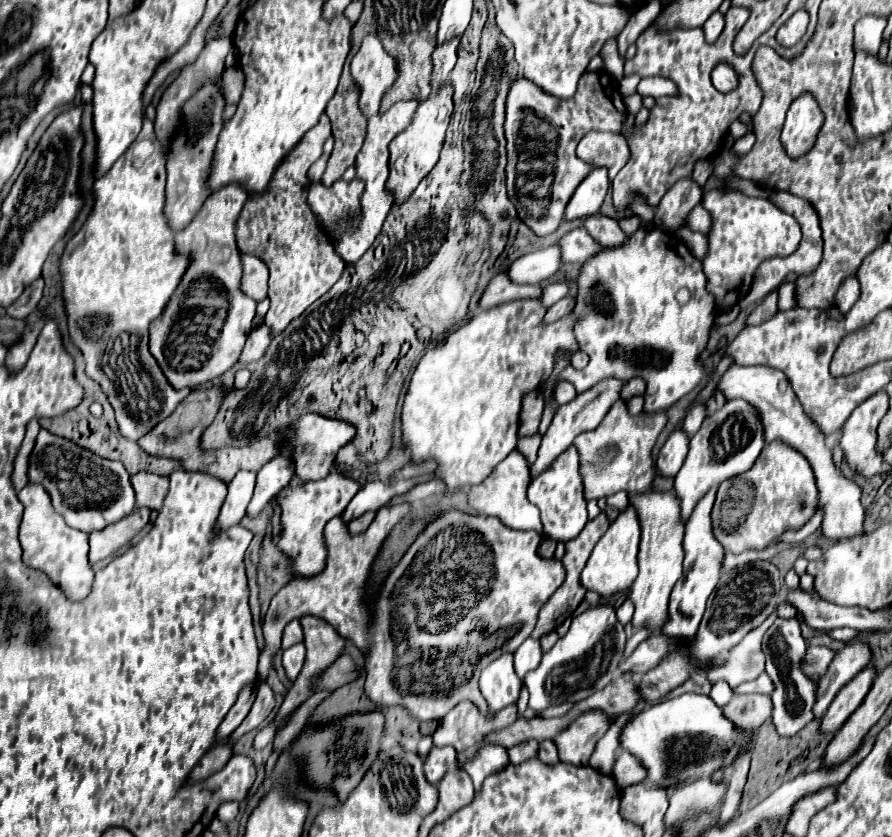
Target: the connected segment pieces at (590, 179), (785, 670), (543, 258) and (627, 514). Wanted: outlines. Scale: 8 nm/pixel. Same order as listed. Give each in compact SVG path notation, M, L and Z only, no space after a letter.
M594 168L572 194L564 216L568 220L574 220L574 218L586 218L596 214L604 202L608 188L610 188L608 172L604 172L604 168Z
M796 616L792 618L776 618L776 624L768 628L762 640L762 648L766 654L766 672L772 678L776 690L772 692L772 702L774 702L774 712L772 720L780 736L794 736L800 728L804 728L814 716L812 716L812 704L816 700L816 682L804 676L798 668L800 658L804 656L806 642L800 634L800 622Z
M552 246L516 258L506 270L506 276L510 280L516 280L516 284L538 284L548 276L552 276L558 268L560 268L560 250Z
M632 506L620 512L620 516L610 524L608 532L600 538L600 542L594 546L592 556L582 570L582 586L586 590L598 592L602 598L610 598L622 590L628 590L632 582L638 576L638 542L640 542L640 526L638 526L638 514Z

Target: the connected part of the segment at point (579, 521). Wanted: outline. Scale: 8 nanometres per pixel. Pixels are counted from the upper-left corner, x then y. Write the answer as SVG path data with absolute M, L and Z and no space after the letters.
M570 446L566 452L562 452L550 464L548 470L530 481L527 497L534 506L540 508L544 534L548 538L554 538L558 542L566 542L566 540L572 540L580 534L580 530L588 522L588 514L586 514L586 500L582 496L582 480L580 480L580 472L578 472L578 454L576 454L574 446Z

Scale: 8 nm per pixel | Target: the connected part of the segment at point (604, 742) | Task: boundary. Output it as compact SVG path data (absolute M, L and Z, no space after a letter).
M632 712L618 714L616 722L614 722L608 732L597 742L589 760L589 765L594 769L606 775L611 773L619 747L618 737L620 729L630 720L630 716L632 716Z

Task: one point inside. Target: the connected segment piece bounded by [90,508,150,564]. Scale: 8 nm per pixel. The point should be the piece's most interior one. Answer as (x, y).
(104, 543)

